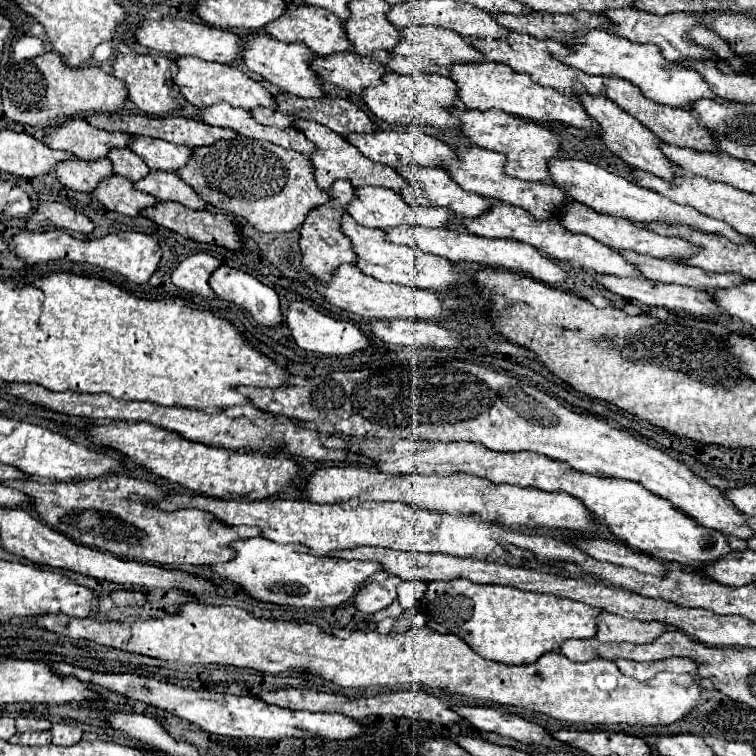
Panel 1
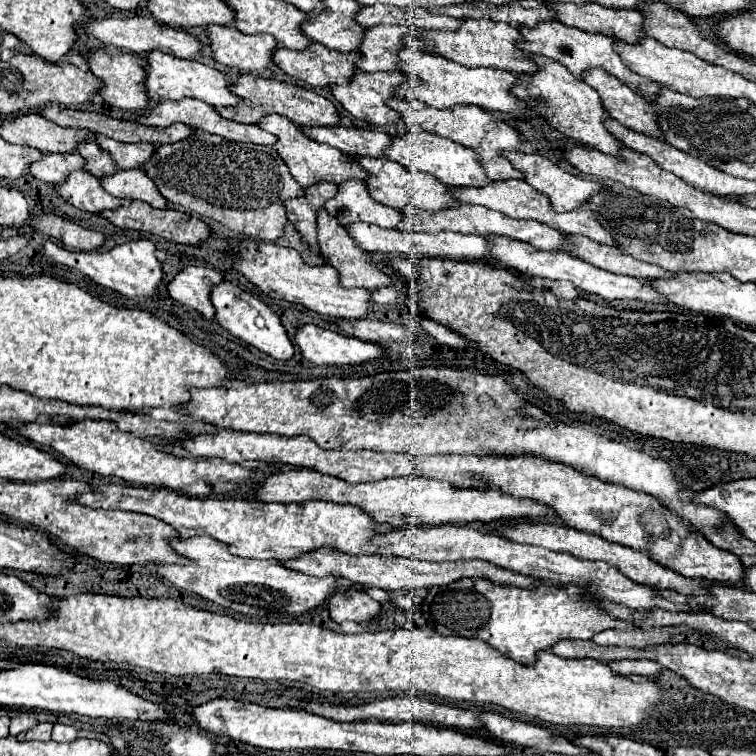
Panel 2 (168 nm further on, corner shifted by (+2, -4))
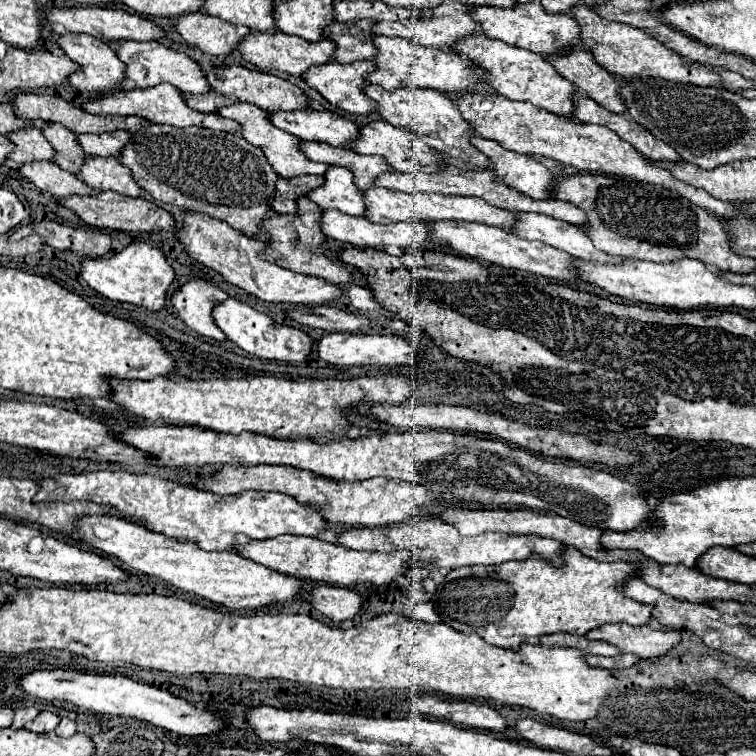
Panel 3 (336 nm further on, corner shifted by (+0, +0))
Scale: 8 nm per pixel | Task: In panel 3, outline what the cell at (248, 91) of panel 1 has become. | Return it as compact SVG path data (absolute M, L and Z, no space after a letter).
M127 40L127 42L121 42L119 48L115 48L115 54L125 64L125 78L131 80L137 88L149 88L149 86L157 86L161 82L167 82L167 84L173 84L181 92L191 92L191 94L209 92L209 84L207 84L201 68L187 54L175 52L159 42Z

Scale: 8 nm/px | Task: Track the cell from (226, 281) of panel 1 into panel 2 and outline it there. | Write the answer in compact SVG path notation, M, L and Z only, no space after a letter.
M223 280L217 286L213 286L211 302L217 310L215 320L223 328L227 328L235 338L259 348L261 352L267 352L269 356L273 356L277 360L289 360L293 356L293 344L287 338L287 332L285 332L279 316L265 302L261 302L259 298L255 298L247 290L241 290L237 284Z

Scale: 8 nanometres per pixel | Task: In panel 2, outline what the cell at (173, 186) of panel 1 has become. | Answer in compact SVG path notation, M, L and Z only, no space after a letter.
M139 168L135 170L119 170L115 176L101 178L101 186L117 196L117 198L127 198L127 200L143 200L155 208L169 208L169 202L161 198L161 192L157 186L147 178L147 174Z

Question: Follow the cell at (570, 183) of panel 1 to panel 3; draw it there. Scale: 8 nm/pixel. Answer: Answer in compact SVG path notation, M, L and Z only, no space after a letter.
M473 136L471 144L491 160L497 182L505 182L513 190L521 190L535 200L551 198L549 188L555 178L543 164L535 162L531 156L505 150L495 140L481 136Z

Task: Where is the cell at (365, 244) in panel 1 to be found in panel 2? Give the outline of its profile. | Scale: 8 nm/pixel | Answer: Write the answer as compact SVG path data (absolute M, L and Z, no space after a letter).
M319 210L317 214L319 220L319 244L321 244L321 252L327 264L331 264L333 268L339 270L341 274L341 284L345 288L369 288L369 290L377 290L377 288L385 288L393 284L393 278L387 276L377 262L373 260L373 254L369 254L367 250L359 250L357 242L353 242L353 238L349 238L349 232L345 230L345 226L341 226L337 222L337 218L333 218L327 210Z

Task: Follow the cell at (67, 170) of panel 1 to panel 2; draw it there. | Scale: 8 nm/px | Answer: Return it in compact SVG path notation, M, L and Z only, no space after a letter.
M77 152L73 154L43 154L43 158L35 164L31 164L29 172L43 182L49 184L61 184L67 174L75 172L75 170L83 170L85 166L85 158L81 158Z

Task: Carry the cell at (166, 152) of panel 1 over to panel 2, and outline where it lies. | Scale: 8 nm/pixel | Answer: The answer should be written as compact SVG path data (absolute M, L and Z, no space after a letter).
M97 136L97 144L107 150L115 162L119 164L119 168L141 168L149 156L153 156L155 146L151 144L125 144L125 142L117 142L113 138L107 136Z

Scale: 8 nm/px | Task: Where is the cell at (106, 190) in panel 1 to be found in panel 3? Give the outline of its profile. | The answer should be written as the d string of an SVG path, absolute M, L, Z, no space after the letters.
M29 162L29 164L21 164L17 168L17 172L27 178L29 182L33 182L39 190L49 192L55 198L65 198L65 196L73 196L73 194L97 194L97 190L91 190L87 184L83 184L79 178L75 178L75 174L65 172L63 168L59 168L53 162Z

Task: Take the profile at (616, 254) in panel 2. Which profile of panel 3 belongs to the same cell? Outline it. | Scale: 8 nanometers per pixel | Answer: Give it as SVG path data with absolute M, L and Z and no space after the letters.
M519 212L519 226L511 226L511 234L519 234L519 238L543 242L543 244L563 250L579 260L613 262L613 264L623 262L623 258L599 252L579 226L567 224L563 220L555 220L551 216Z

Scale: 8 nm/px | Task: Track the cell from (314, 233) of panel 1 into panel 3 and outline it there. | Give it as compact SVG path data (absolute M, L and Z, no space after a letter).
M299 176L299 178L279 178L275 182L273 210L277 214L293 214L297 196L305 196L309 190L323 184L323 176Z

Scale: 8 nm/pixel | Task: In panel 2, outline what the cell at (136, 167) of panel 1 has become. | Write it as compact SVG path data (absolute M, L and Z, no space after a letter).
M81 142L79 154L87 160L85 170L91 172L91 174L97 174L99 178L105 178L105 176L115 174L117 170L121 170L113 162L113 158L109 158L109 154L105 154L105 150L101 150L95 142Z

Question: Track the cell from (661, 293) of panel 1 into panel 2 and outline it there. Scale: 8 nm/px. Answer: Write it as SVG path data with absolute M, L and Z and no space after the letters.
M485 236L485 240L491 246L491 256L497 258L499 262L503 262L505 266L515 268L521 274L529 274L529 276L541 276L541 278L549 278L549 280L569 280L573 282L575 288L585 290L589 294L597 294L605 300L641 300L641 302L663 302L667 304L669 300L665 300L663 294L657 294L657 290L653 290L651 284L637 280L633 276L617 276L611 274L607 270L601 270L597 266L587 264L585 260L571 256L571 254L563 254L563 252L545 252L545 250L537 250L525 242L519 240L511 240L511 238L503 238L503 236Z

